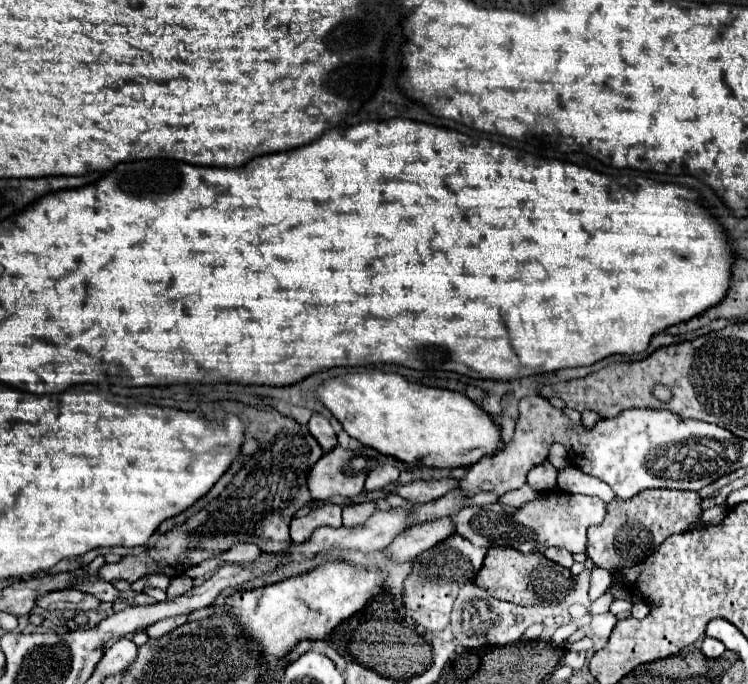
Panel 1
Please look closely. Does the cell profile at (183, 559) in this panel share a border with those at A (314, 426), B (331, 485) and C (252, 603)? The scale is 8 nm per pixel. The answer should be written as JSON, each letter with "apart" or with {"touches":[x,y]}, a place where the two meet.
{"A":{"touches":[315,438]},"B":{"touches":[307,476]},"C":"apart"}

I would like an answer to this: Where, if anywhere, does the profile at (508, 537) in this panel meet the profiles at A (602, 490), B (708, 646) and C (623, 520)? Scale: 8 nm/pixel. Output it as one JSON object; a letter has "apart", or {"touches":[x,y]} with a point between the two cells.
{"A":{"touches":[583,494]},"B":"apart","C":{"touches":[594,525]}}

